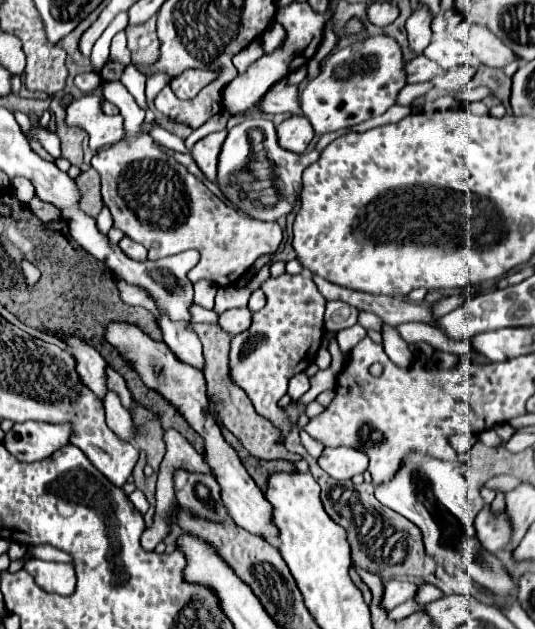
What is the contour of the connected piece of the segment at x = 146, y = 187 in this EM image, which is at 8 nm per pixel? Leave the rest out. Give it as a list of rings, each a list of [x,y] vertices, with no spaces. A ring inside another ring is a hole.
[[[133,96],[131,108],[119,108],[119,114],[125,120],[127,138],[99,150],[91,166],[101,174],[101,194],[113,214],[113,226],[143,244],[149,252],[149,260],[173,256],[183,250],[199,250],[201,258],[197,266],[189,270],[189,280],[193,284],[197,280],[209,280],[217,286],[231,286],[257,258],[277,252],[283,238],[279,224],[259,222],[225,206],[183,164],[159,150],[149,134],[141,134],[145,110]]]

